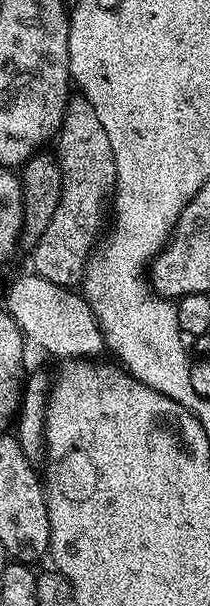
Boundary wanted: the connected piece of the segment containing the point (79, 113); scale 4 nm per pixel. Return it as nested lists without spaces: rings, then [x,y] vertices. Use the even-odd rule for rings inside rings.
[[[82,97],[72,98],[67,104],[67,111],[63,115],[63,125],[58,128],[59,151],[57,150],[57,162],[61,169],[61,201],[57,201],[57,209],[51,218],[51,224],[43,231],[38,232],[35,243],[35,267],[34,274],[45,277],[62,287],[71,287],[83,275],[83,266],[87,263],[87,254],[103,227],[103,206],[108,206],[109,196],[113,191],[115,182],[115,162],[113,161],[113,149],[109,145],[109,137],[97,121],[97,113],[93,105]]]

